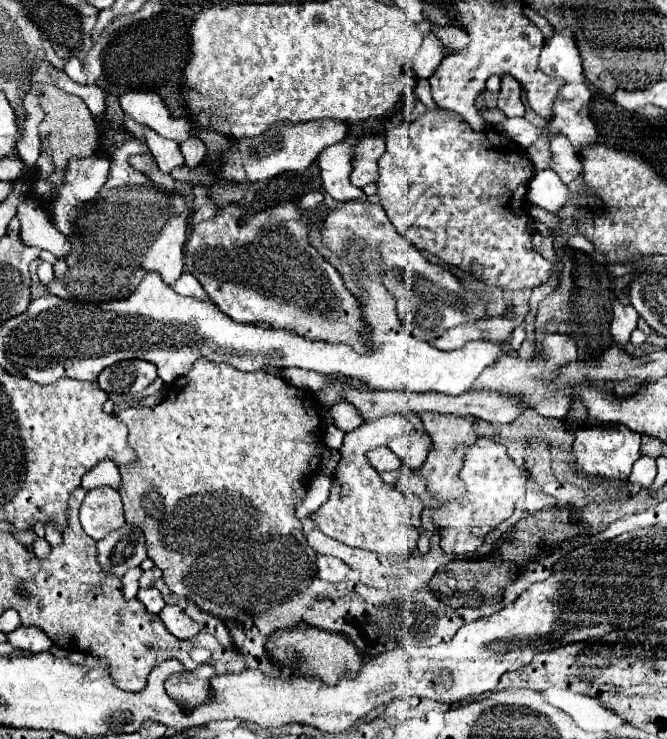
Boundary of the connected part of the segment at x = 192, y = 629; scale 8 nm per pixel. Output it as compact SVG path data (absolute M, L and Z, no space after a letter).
M164 606L164 610L158 614L160 620L164 622L164 626L170 630L170 634L174 634L176 638L192 638L200 632L200 626L182 612L180 606Z

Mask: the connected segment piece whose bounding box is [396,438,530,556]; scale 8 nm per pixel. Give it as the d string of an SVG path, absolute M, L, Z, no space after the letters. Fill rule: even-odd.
M478 438L472 446L468 446L468 450L464 450L462 468L458 476L464 486L464 494L458 498L442 500L438 496L432 496L426 482L422 482L422 478L412 468L404 468L400 472L400 478L396 480L396 488L408 498L410 496L420 498L424 508L432 510L434 528L440 536L440 548L446 554L464 556L476 552L482 546L484 538L492 530L496 530L500 522L512 516L516 502L524 498L526 480L530 472L526 468L518 468L508 456L506 446L502 446L500 442L494 442L492 438Z

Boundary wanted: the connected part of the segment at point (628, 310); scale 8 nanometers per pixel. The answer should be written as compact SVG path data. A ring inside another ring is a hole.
M614 302L614 320L610 324L610 334L620 350L624 350L626 344L630 342L630 334L634 332L636 324L638 324L636 310L632 306L622 306Z

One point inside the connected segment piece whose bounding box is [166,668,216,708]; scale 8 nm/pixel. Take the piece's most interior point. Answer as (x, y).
(191, 690)

